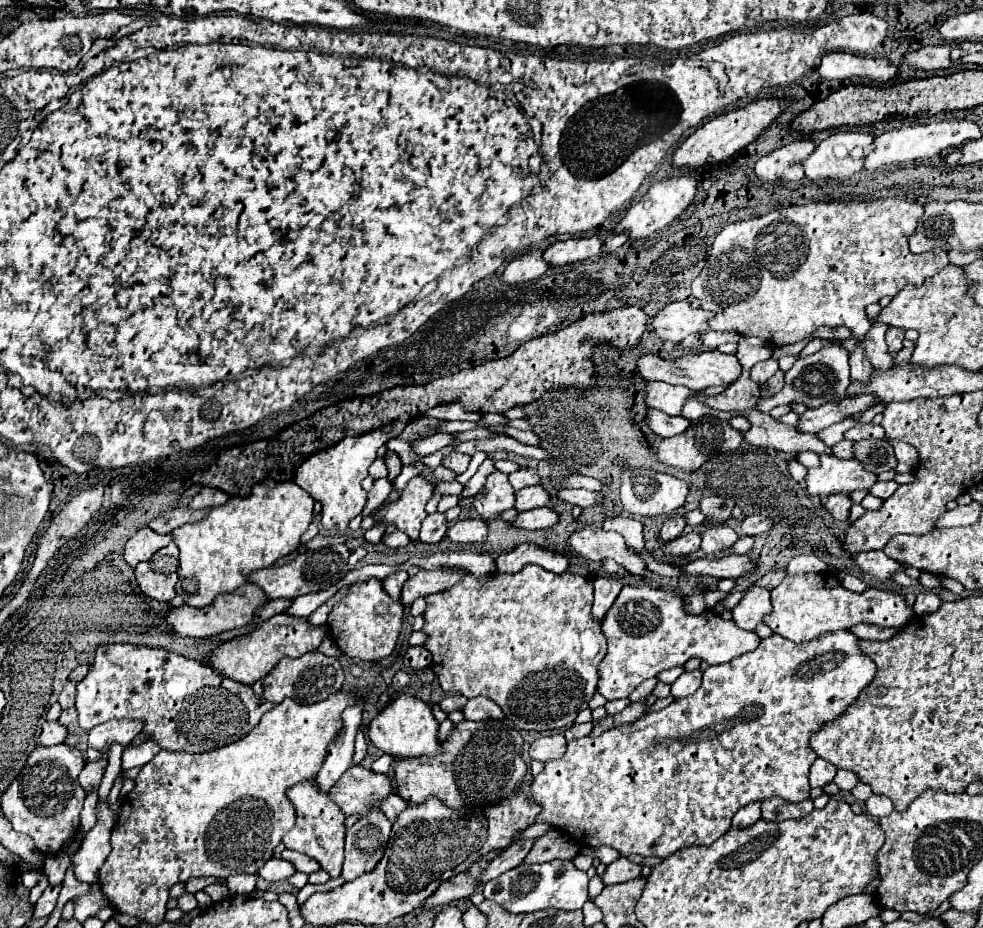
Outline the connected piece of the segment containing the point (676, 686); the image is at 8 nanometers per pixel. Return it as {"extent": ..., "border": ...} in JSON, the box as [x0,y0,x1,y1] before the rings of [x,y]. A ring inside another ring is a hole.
{"extent":[671,669,703,697],"border":[[[695,669],[691,673],[683,673],[673,685],[671,685],[671,695],[673,697],[687,697],[687,695],[693,695],[699,687],[701,687],[701,675],[703,671],[701,669]]]}

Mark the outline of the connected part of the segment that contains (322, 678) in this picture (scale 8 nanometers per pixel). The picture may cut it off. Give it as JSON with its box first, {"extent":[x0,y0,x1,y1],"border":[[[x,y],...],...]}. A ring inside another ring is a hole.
{"extent":[263,651,343,705],"border":[[[319,651],[305,653],[297,659],[281,659],[281,663],[263,679],[263,697],[271,703],[281,703],[283,699],[293,699],[301,705],[313,705],[325,701],[329,695],[337,693],[343,685],[343,669],[339,659],[327,657]]]}

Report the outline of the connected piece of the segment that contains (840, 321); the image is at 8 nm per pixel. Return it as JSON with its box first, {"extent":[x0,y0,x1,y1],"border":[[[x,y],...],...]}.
{"extent":[691,197,949,343],"border":[[[887,197],[887,199],[871,199],[871,201],[819,201],[819,203],[807,203],[807,205],[787,205],[787,207],[781,207],[781,209],[775,209],[775,211],[769,211],[761,217],[753,217],[753,219],[745,219],[745,221],[739,221],[739,223],[729,223],[721,229],[721,233],[717,233],[715,241],[713,241],[713,253],[709,255],[705,267],[701,269],[701,273],[695,277],[691,289],[693,289],[693,297],[697,297],[701,301],[701,309],[705,311],[713,311],[715,317],[709,319],[709,327],[713,331],[735,331],[743,337],[749,337],[749,335],[755,335],[759,339],[763,339],[765,343],[797,343],[805,337],[809,337],[817,327],[821,325],[827,325],[827,327],[847,327],[851,329],[853,333],[853,339],[857,341],[863,341],[865,333],[871,329],[871,323],[865,315],[865,307],[871,305],[871,303],[877,303],[881,297],[893,297],[895,293],[899,293],[907,283],[915,283],[915,285],[921,285],[921,281],[925,277],[933,277],[937,275],[941,269],[945,269],[945,265],[949,263],[947,259],[947,253],[943,249],[933,249],[929,253],[921,253],[921,255],[915,255],[909,251],[909,243],[907,243],[907,237],[905,233],[913,233],[915,225],[917,225],[917,219],[921,217],[921,205],[917,203],[907,203],[899,197]]]}

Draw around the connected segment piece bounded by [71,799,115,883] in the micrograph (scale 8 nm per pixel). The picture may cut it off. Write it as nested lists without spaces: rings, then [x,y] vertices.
[[[105,799],[97,801],[95,811],[97,811],[95,827],[85,833],[81,849],[71,857],[73,873],[83,883],[97,881],[97,873],[105,863],[107,855],[111,853],[109,837],[115,825],[115,813],[109,809],[109,803]]]

